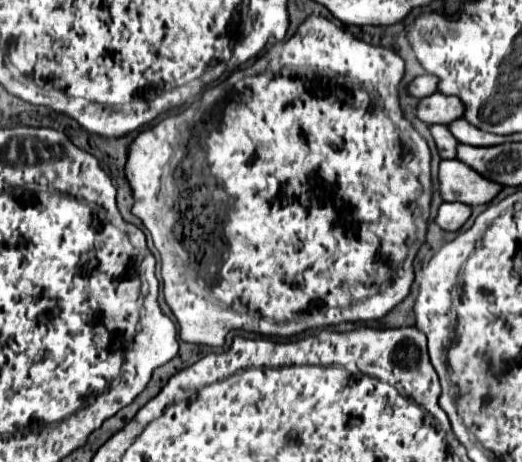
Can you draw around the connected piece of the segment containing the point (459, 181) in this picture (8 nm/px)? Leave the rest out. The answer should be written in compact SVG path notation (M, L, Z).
M444 159L440 163L440 193L444 201L486 205L500 193L500 189L500 183L482 177L458 159Z

